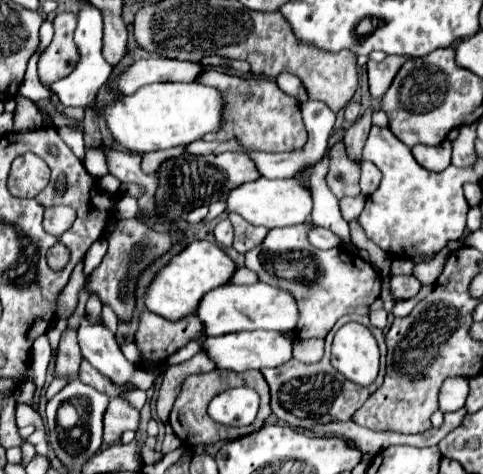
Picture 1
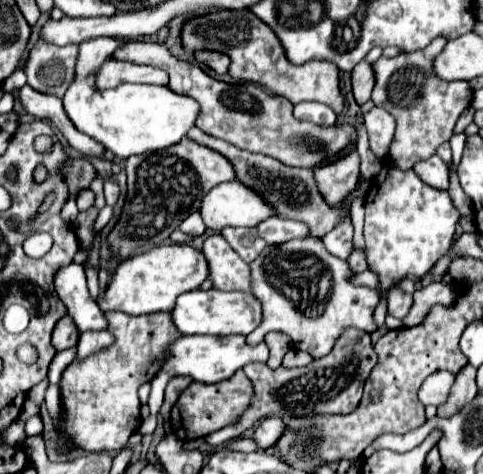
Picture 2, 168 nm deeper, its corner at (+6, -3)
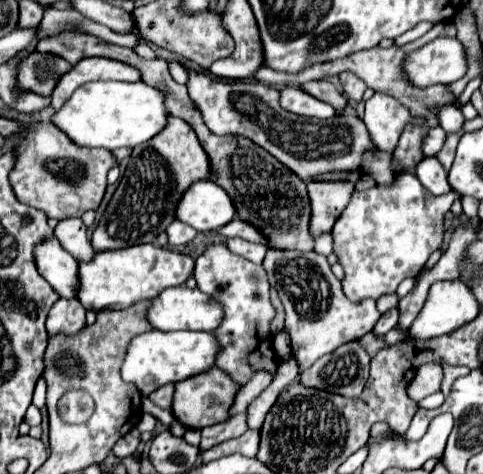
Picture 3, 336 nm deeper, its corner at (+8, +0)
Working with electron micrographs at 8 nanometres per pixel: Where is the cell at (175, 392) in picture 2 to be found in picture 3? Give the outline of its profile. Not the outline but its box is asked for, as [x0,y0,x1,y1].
[150,385,174,409]

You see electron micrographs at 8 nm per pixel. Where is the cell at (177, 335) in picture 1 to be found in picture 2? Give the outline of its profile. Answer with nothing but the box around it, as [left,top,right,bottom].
[56,312,182,454]

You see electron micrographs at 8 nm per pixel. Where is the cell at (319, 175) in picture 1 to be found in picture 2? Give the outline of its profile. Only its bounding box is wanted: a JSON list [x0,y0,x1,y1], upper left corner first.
[322,228,354,260]

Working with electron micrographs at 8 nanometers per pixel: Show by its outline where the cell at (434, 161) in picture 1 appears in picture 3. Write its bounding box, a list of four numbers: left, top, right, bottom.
[416,157,450,195]

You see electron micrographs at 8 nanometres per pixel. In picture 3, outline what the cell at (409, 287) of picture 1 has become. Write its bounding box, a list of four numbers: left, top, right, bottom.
[374,307,400,335]

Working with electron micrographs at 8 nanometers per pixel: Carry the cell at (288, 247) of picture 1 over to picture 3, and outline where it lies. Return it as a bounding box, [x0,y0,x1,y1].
[262,249,380,369]

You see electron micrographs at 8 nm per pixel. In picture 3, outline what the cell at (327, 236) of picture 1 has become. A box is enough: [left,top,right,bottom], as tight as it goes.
[218,219,268,245]

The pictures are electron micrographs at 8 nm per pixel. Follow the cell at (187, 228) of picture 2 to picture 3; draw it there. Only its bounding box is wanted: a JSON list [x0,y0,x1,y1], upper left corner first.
[166,221,198,245]

